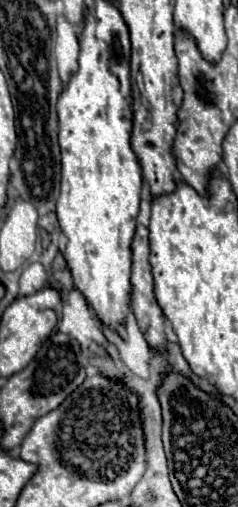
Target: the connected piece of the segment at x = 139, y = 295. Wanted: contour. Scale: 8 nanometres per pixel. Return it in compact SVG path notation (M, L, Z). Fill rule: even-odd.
M138 224L132 240L130 284L132 284L132 294L130 294L132 310L146 342L156 350L164 350L166 334L162 322L162 308L154 298L154 278L148 262L148 228L142 224Z

